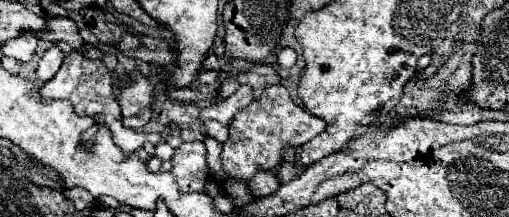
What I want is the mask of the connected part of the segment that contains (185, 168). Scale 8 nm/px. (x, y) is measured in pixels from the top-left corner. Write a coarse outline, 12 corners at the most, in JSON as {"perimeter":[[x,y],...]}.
{"perimeter":[[202,141],[172,157],[180,191],[204,191],[210,173]]}

